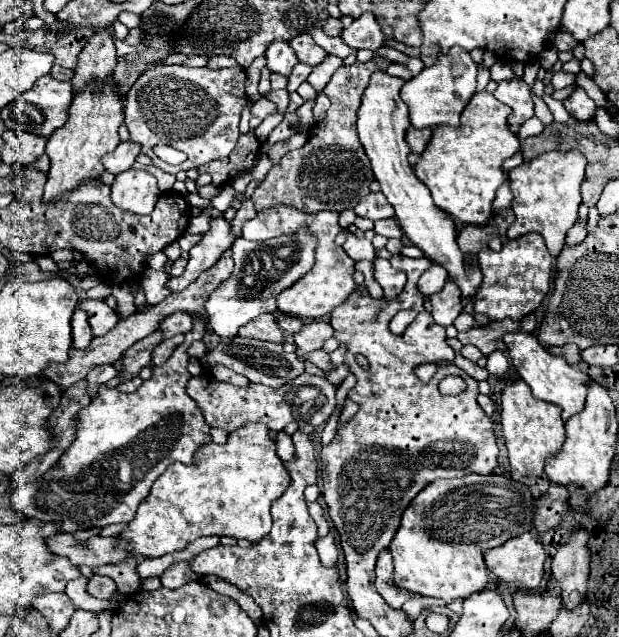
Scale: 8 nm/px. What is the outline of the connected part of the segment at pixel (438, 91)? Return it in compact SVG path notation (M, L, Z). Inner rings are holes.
M453 47L449 49L447 55L439 55L433 67L425 67L419 75L409 79L401 89L401 99L409 105L411 125L415 129L425 127L435 129L439 125L459 127L459 115L473 97L475 87L477 87L477 65L473 63L467 51L463 51L461 47Z

